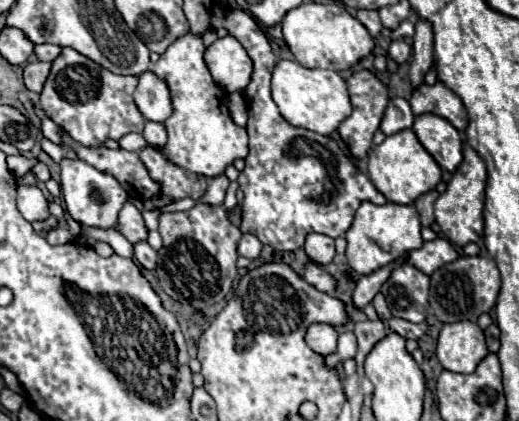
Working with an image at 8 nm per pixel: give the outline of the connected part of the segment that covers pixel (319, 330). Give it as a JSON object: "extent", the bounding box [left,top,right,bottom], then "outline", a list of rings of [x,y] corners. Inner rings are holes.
{"extent":[305,323,337,355],"outline":[[[315,323],[307,329],[305,341],[307,345],[321,355],[331,355],[337,351],[337,331],[331,325],[323,325],[323,323]]]}

